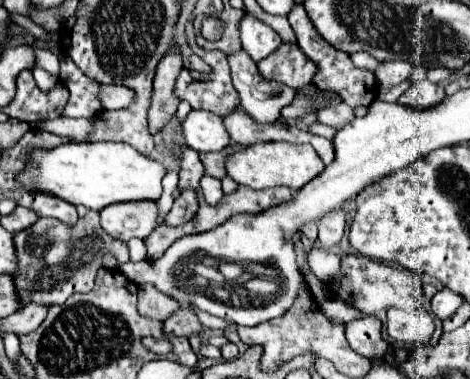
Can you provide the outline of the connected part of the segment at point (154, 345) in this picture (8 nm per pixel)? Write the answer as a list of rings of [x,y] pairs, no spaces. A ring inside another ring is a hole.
[[[145,338],[143,344],[145,344],[147,350],[157,352],[157,354],[165,354],[167,350],[171,350],[171,344],[169,342],[159,342],[159,340],[153,340],[153,338]]]

